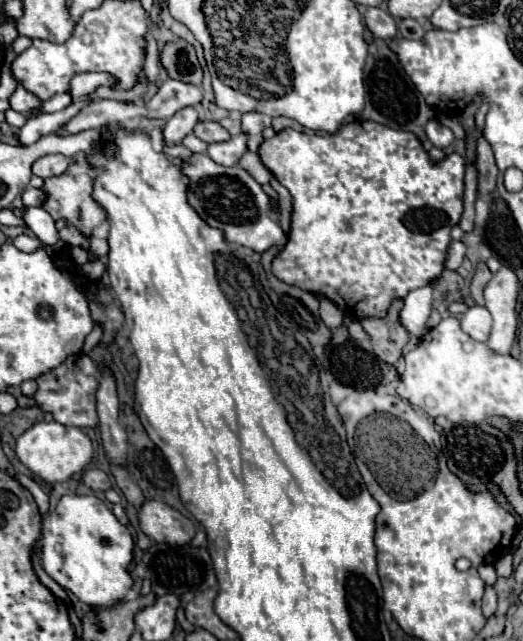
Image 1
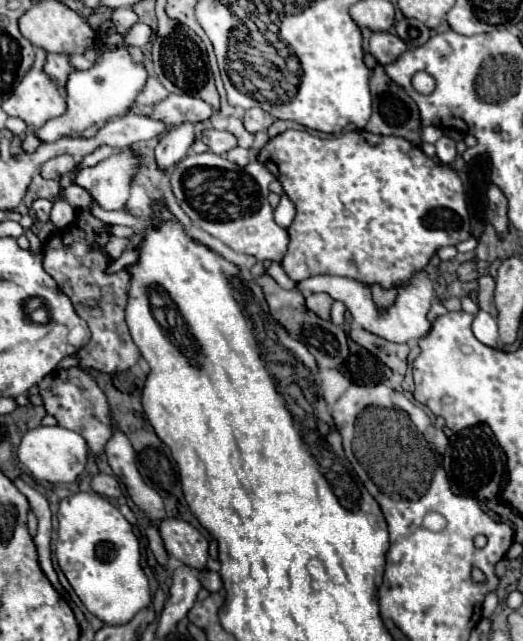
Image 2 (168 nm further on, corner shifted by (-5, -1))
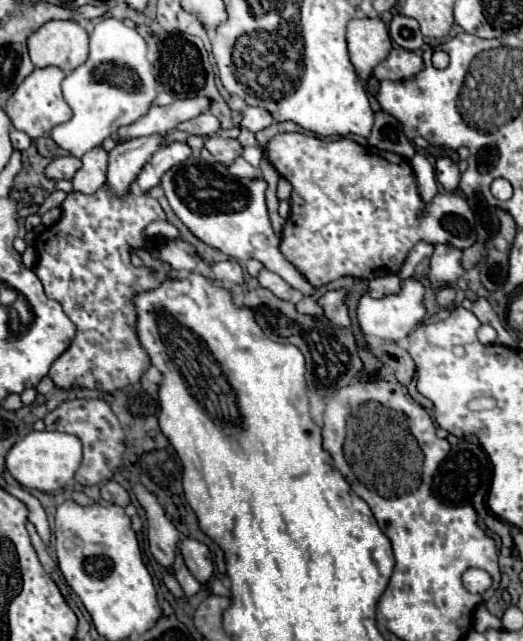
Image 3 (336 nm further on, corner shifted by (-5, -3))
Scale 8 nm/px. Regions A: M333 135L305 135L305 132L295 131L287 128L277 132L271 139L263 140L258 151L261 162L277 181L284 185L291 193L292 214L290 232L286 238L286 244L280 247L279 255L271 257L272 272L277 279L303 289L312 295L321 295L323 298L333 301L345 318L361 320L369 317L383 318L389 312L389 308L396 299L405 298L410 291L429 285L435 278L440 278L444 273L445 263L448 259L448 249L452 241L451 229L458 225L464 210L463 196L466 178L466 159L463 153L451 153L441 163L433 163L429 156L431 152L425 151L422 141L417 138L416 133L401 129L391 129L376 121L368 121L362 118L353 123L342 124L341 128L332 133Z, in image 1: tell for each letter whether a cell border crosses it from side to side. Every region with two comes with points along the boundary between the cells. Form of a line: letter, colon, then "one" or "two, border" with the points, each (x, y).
A: one

